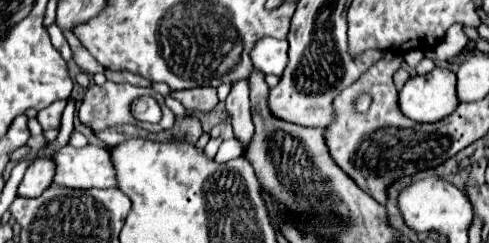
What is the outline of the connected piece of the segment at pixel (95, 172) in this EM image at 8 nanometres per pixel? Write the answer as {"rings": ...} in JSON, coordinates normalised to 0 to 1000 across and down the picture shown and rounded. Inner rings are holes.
{"rings":[[[131,601],[110,642],[110,749],[139,774],[241,774],[225,617],[213,601]]]}

